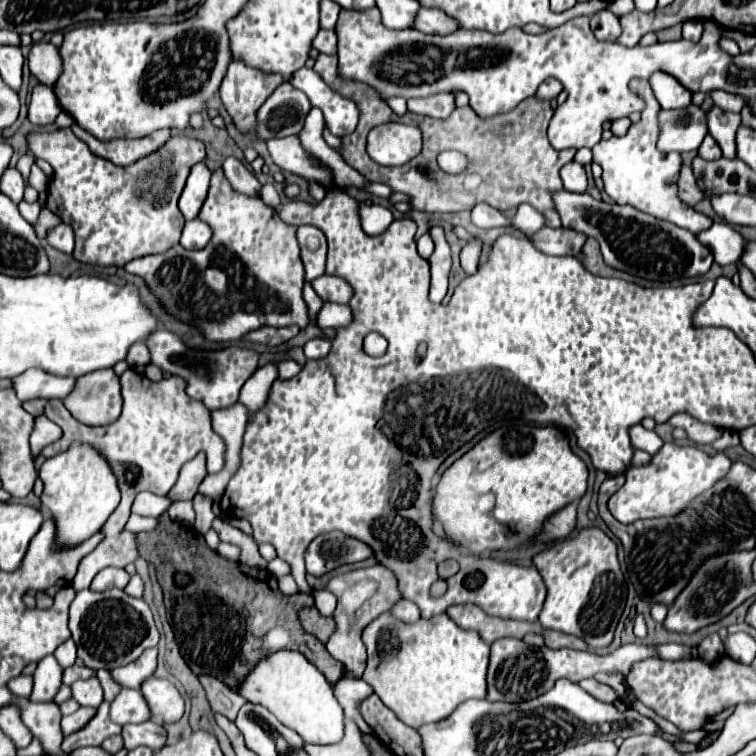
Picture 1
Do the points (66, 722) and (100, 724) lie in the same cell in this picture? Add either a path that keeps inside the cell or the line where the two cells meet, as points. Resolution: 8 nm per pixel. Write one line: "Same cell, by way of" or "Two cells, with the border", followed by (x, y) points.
Two cells, with the border (64, 736), (76, 733), (79, 729), (85, 727), (96, 715), (97, 708)

